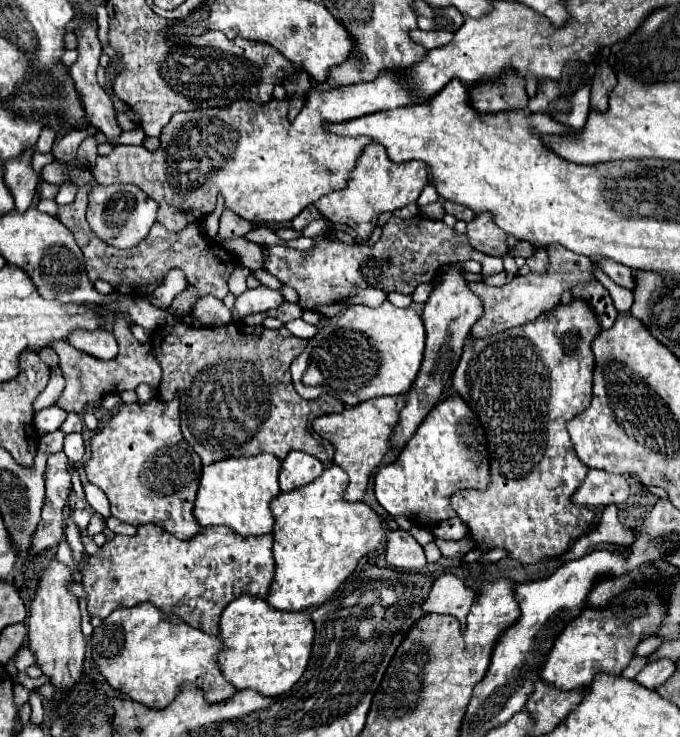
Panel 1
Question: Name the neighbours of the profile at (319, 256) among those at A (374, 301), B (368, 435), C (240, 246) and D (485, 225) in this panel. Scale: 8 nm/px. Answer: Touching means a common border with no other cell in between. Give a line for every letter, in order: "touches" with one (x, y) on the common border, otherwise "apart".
A: touches (366, 287)
B: apart
C: touches (263, 255)
D: touches (478, 249)

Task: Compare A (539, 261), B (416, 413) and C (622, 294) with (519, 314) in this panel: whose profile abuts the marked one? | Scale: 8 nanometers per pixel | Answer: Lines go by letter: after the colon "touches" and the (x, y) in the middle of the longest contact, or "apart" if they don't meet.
A: touches (547, 263)
B: touches (481, 303)
C: touches (592, 273)

